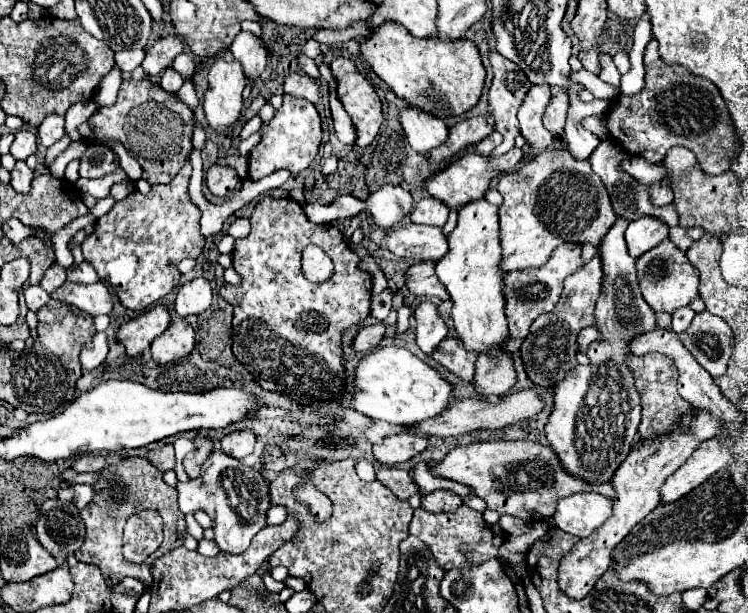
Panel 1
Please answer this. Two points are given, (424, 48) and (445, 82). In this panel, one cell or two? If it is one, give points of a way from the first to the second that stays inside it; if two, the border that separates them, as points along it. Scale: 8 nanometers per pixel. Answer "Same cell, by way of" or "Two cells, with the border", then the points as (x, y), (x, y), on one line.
Same cell, by way of (430, 68)

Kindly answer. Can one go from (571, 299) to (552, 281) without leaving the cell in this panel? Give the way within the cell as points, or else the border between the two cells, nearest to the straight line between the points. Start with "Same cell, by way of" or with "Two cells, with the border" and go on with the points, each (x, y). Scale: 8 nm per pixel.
Two cells, with the border (536, 320), (543, 313), (550, 313), (555, 308), (555, 305), (557, 305), (561, 298), (565, 279), (569, 275), (576, 273), (584, 264)

